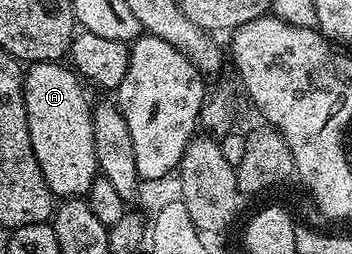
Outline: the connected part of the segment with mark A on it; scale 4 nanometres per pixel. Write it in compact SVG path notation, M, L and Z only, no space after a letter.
M41 60L26 69L23 97L29 138L33 138L33 154L37 154L37 166L41 166L41 174L45 174L52 196L83 198L97 178L93 150L93 104L83 93L84 81L70 67L63 66L59 62Z

